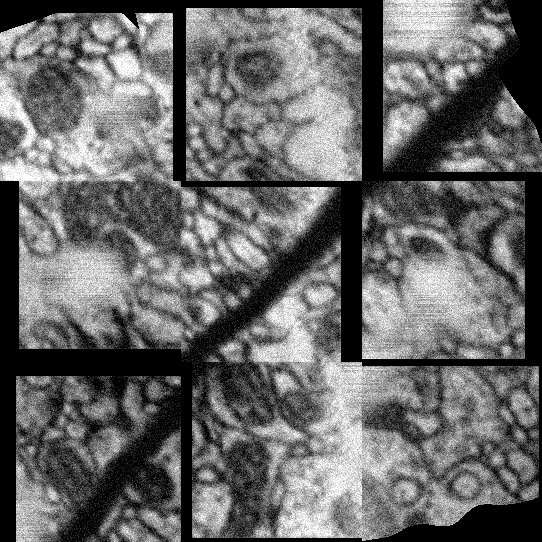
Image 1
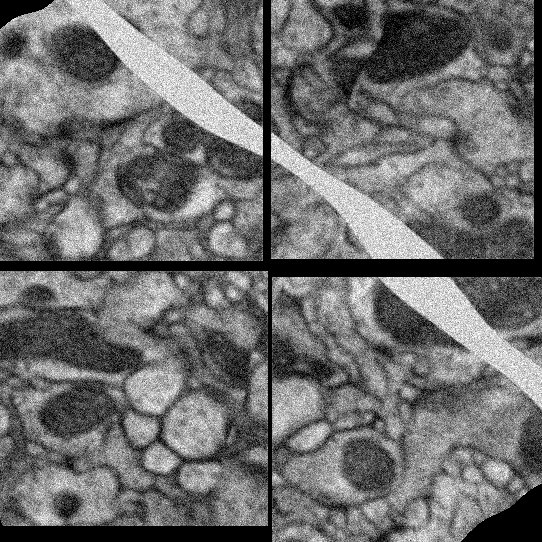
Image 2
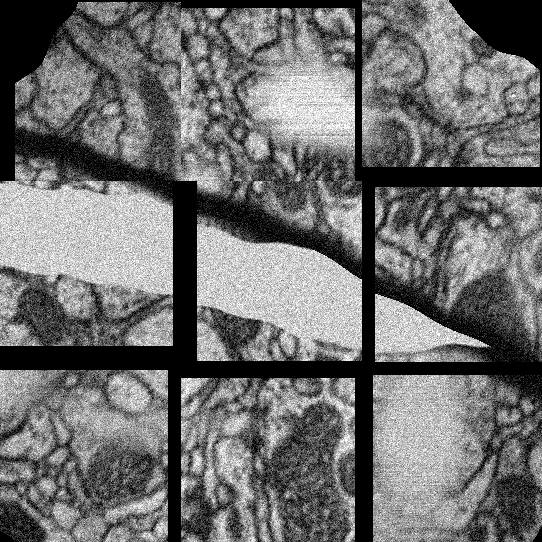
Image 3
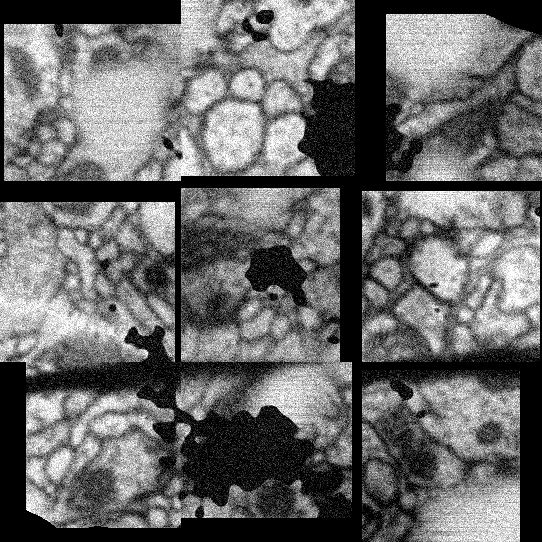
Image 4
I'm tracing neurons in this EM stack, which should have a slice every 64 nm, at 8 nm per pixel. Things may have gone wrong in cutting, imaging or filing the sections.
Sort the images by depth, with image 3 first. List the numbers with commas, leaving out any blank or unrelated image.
3, 2, 4, 1

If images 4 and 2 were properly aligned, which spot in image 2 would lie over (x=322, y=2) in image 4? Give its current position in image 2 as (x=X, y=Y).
(x=57, y=489)

